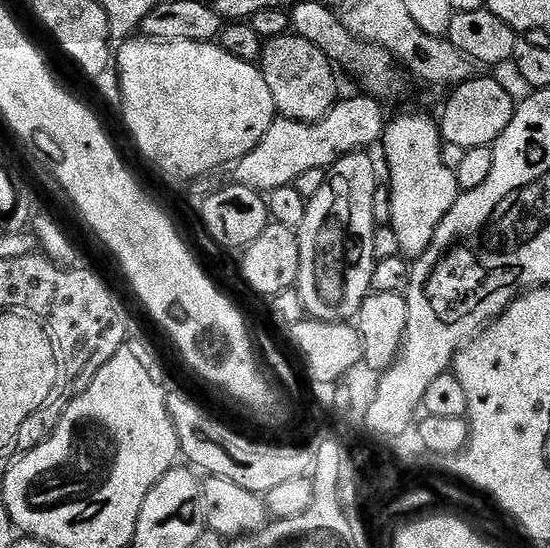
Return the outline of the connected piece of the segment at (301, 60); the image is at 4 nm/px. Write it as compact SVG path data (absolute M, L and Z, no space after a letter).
M286 34L268 39L263 45L261 71L280 117L312 124L325 118L340 99L339 84L335 81L337 68L332 57L300 36Z

